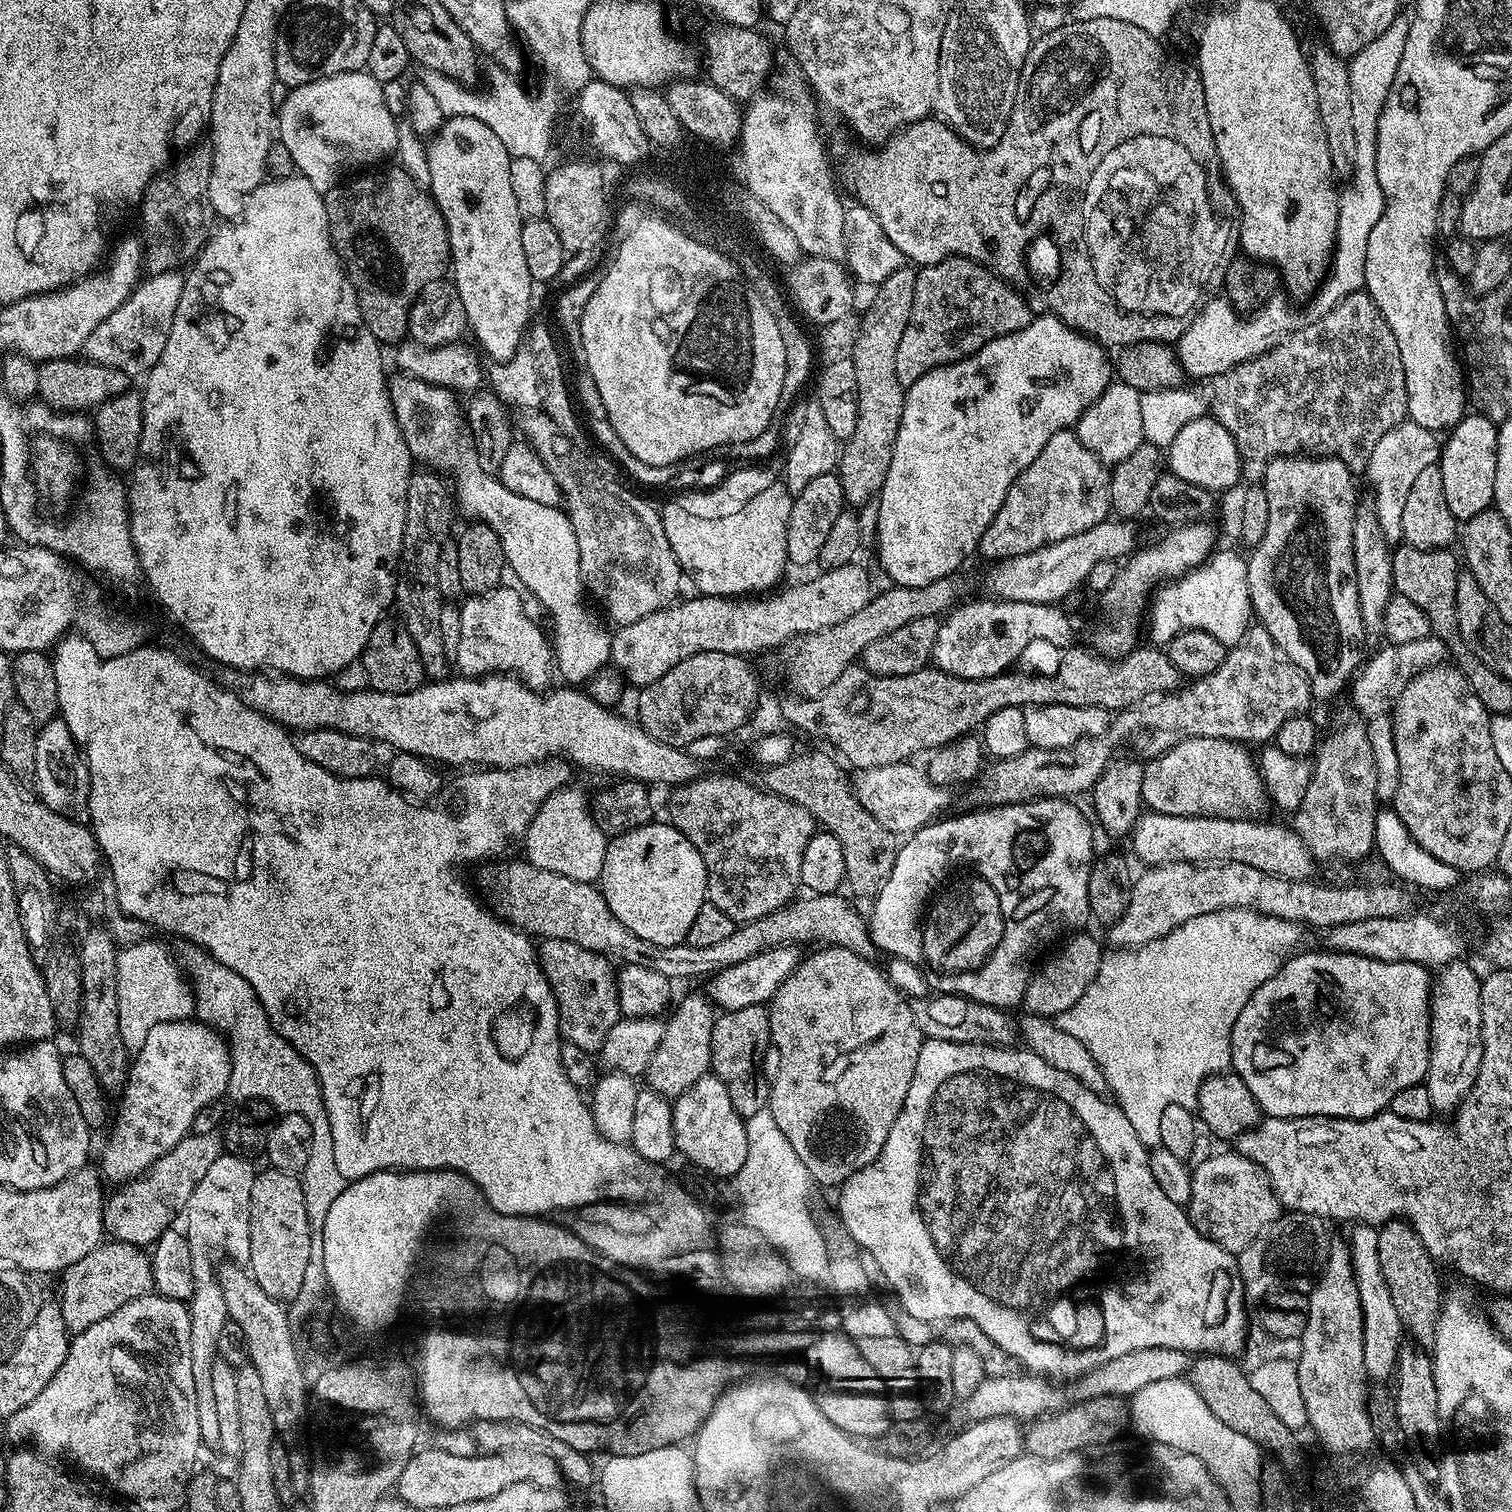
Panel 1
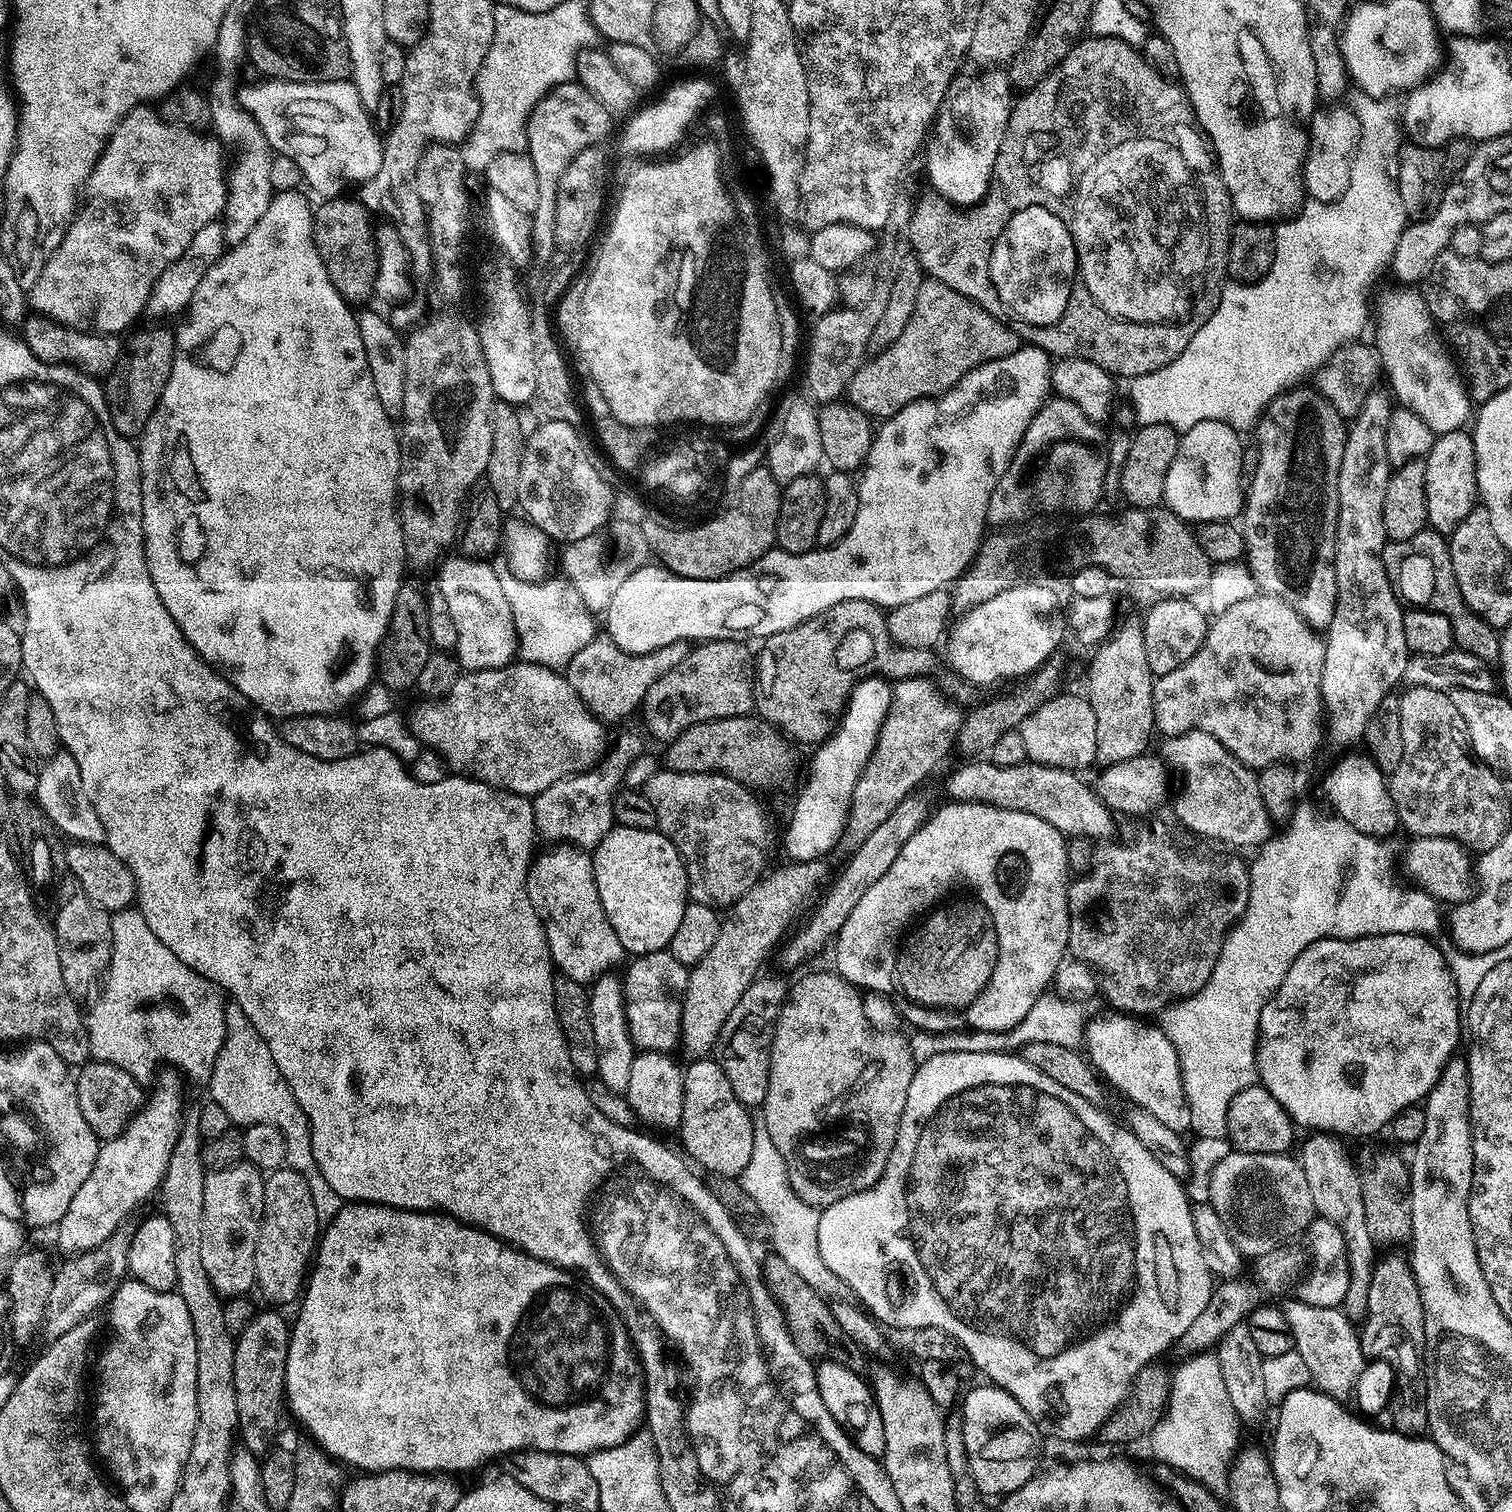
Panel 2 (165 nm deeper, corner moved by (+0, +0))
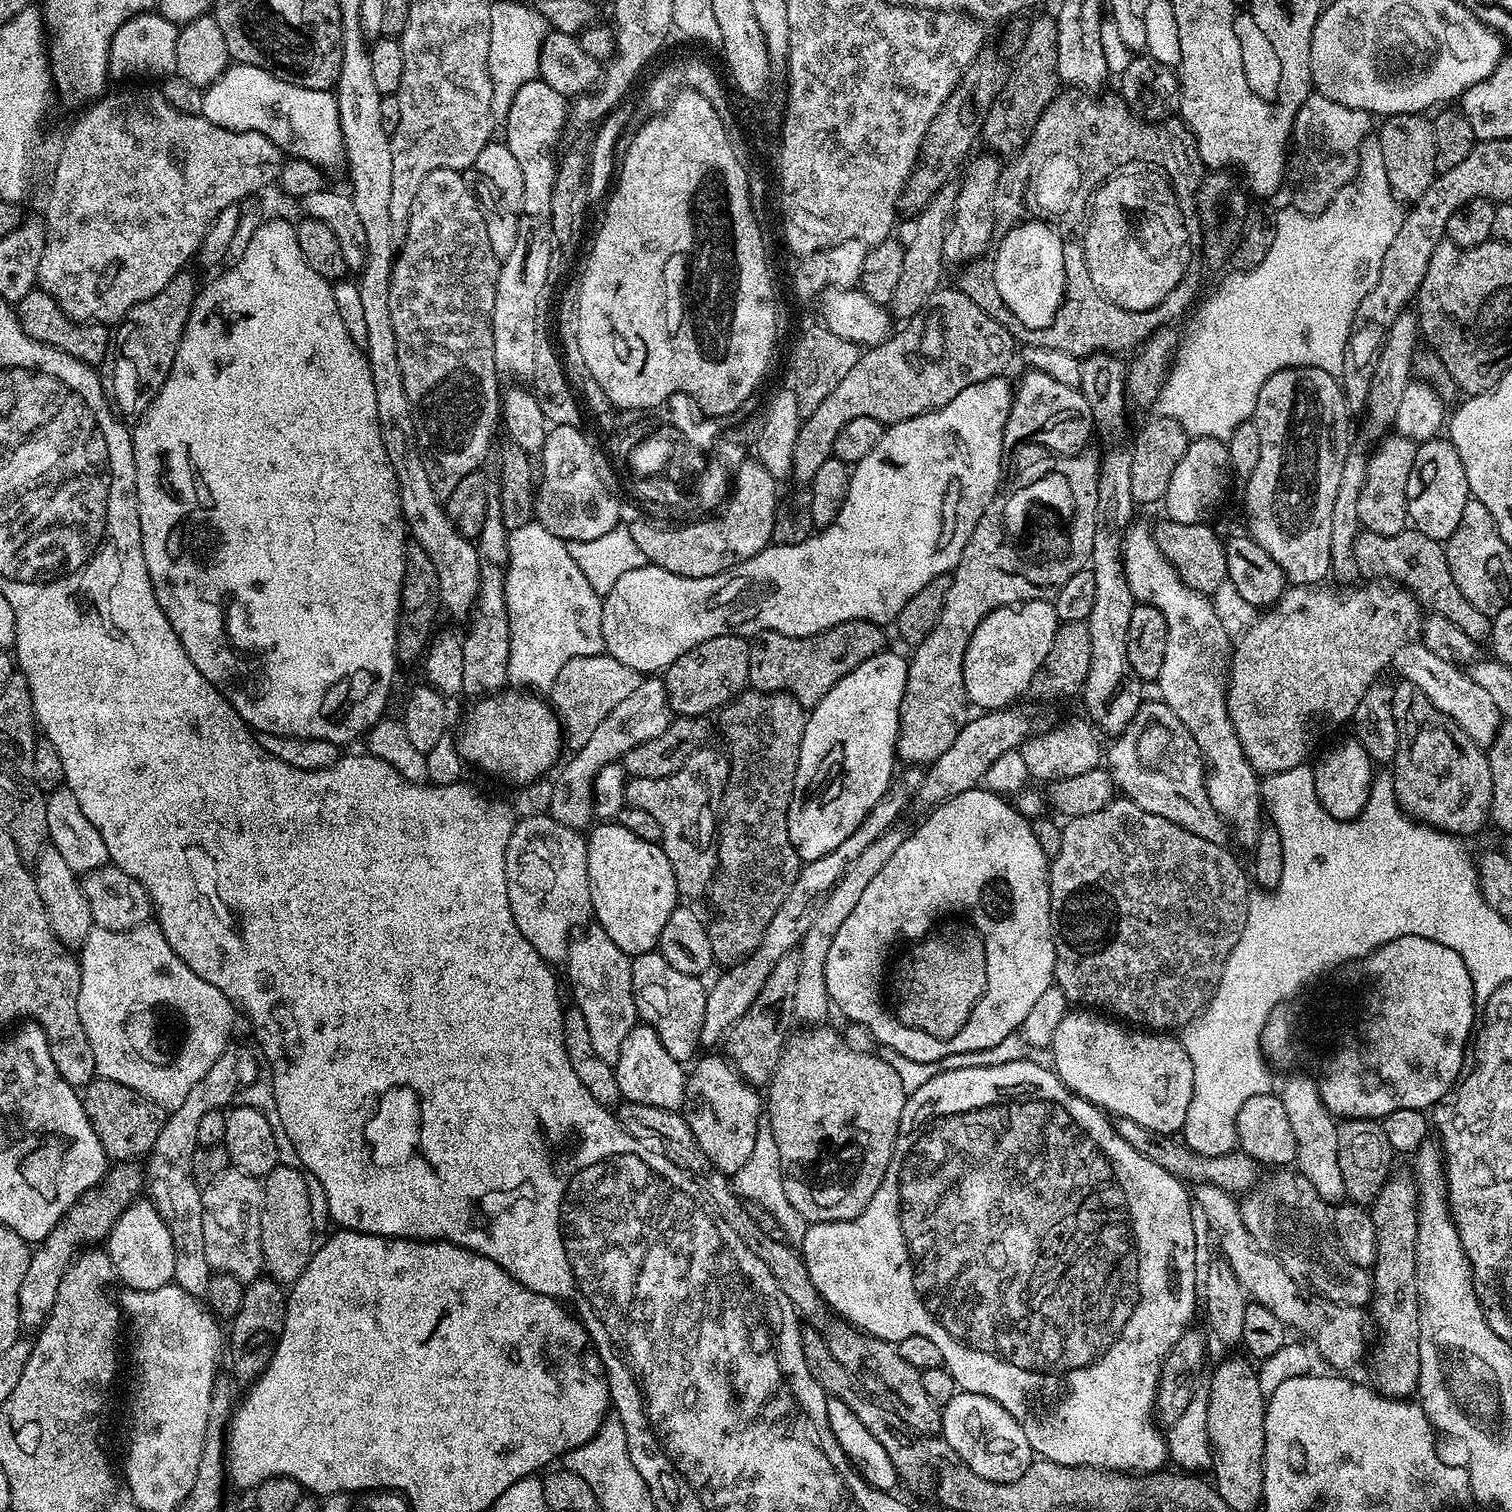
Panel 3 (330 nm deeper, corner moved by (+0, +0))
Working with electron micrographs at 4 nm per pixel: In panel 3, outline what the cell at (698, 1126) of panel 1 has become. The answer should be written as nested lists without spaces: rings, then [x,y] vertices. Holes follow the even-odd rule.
[[[723,1055],[703,1056],[691,1065],[687,1073],[682,1115],[694,1138],[698,1138],[698,1146],[706,1150],[706,1158],[710,1158],[718,1170],[735,1174],[746,1166],[746,1158],[750,1158],[754,1150],[758,1118],[762,1114],[762,1096],[738,1075]]]

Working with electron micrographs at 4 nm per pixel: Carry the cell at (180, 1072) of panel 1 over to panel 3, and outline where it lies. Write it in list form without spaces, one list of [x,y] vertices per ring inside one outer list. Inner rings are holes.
[[[120,1162],[109,1167],[108,1174],[99,1187],[91,1192],[85,1192],[80,1201],[65,1214],[62,1227],[54,1229],[46,1239],[39,1241],[38,1247],[32,1253],[30,1266],[26,1270],[26,1278],[22,1280],[22,1286],[18,1290],[21,1329],[37,1329],[48,1319],[60,1289],[60,1282],[77,1255],[78,1248],[72,1244],[64,1244],[64,1232],[72,1240],[103,1241],[109,1230],[116,1225],[116,1220],[127,1210],[129,1204],[137,1199],[139,1192],[136,1191],[139,1188],[141,1191],[142,1172],[141,1169],[139,1172],[136,1166],[132,1162]]]

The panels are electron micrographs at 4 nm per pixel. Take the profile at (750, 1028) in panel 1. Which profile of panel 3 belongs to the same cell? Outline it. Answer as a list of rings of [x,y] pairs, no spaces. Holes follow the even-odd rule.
[[[799,951],[785,954],[775,964],[774,970],[770,970],[770,978],[766,978],[762,990],[758,990],[758,998],[754,998],[750,1010],[746,1010],[746,1014],[742,1014],[738,1022],[734,1022],[734,1026],[722,1041],[722,1052],[728,1063],[747,1084],[757,1090],[769,1085],[772,1077],[776,1075],[780,1055],[784,1052],[790,1035],[788,1027],[794,1024],[798,966]]]

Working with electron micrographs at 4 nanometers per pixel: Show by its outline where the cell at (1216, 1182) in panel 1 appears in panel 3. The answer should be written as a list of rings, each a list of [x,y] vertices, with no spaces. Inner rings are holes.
[[[1295,1171],[1269,1172],[1272,1173],[1253,1184],[1240,1200],[1242,1222],[1246,1230],[1250,1230],[1250,1238],[1254,1238],[1267,1256],[1278,1258],[1286,1274],[1293,1276],[1297,1284],[1309,1293],[1325,1296],[1320,1298],[1329,1305],[1348,1304],[1344,1306],[1352,1310],[1359,1309],[1359,1304],[1367,1305],[1372,1299],[1371,1271],[1367,1267],[1359,1268],[1356,1265],[1359,1263],[1346,1255],[1342,1241],[1336,1235],[1333,1213],[1318,1190]]]

